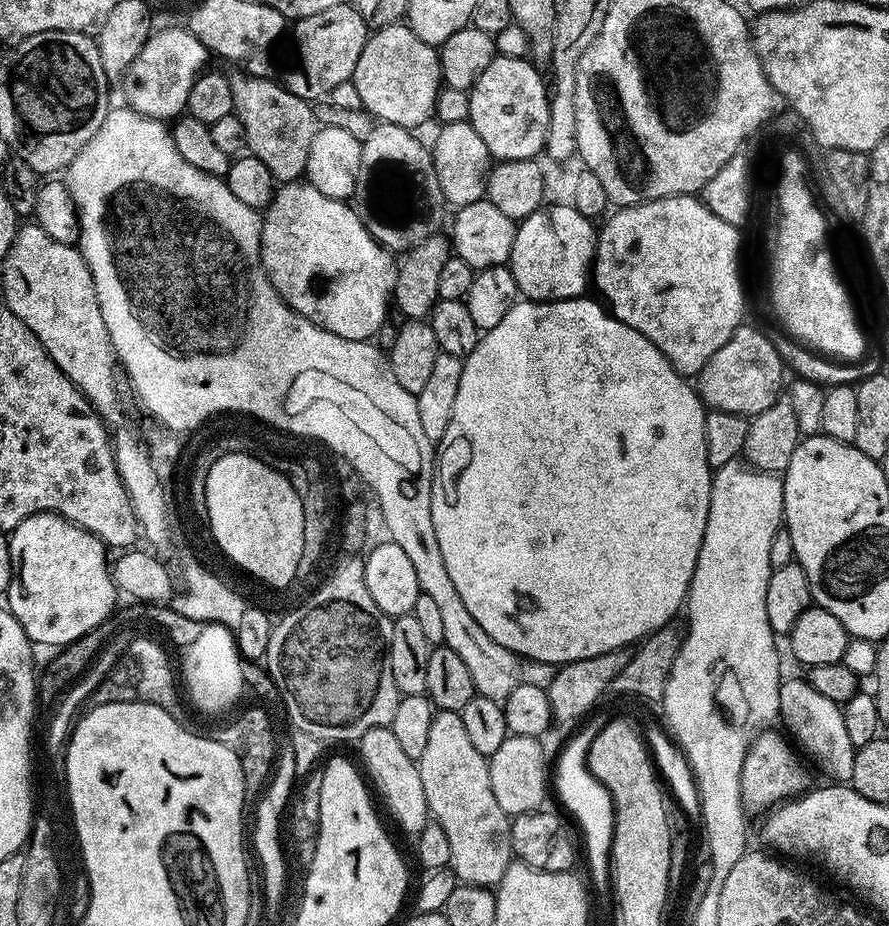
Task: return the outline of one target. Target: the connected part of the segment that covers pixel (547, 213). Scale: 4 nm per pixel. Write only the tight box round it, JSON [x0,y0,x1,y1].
[510,203,598,300]

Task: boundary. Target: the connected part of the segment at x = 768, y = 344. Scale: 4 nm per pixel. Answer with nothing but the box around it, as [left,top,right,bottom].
[698,326,786,418]

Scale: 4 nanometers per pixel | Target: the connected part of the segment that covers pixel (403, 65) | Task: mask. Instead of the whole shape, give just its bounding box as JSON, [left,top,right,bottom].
[351,23,442,130]

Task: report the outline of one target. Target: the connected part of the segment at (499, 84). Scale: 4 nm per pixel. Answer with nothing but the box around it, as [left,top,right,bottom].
[467,54,550,161]

